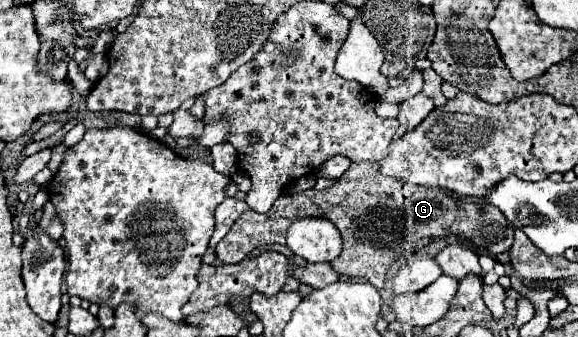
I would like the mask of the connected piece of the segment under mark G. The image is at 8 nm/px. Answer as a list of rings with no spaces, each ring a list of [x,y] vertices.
[[[351,163],[351,167],[329,189],[307,189],[295,195],[281,195],[273,203],[271,211],[263,215],[247,209],[215,247],[217,259],[221,263],[239,263],[247,257],[247,253],[261,245],[285,245],[285,233],[293,221],[323,217],[329,219],[343,235],[343,257],[333,259],[331,267],[339,275],[363,277],[381,291],[385,287],[385,271],[393,261],[403,255],[411,255],[441,237],[461,235],[477,247],[485,247],[493,255],[507,253],[512,247],[515,229],[495,205],[451,197],[443,189],[407,185],[403,181],[397,181],[397,193],[385,193],[383,185],[379,185],[379,189],[369,187],[369,181],[377,175],[377,163]]]

